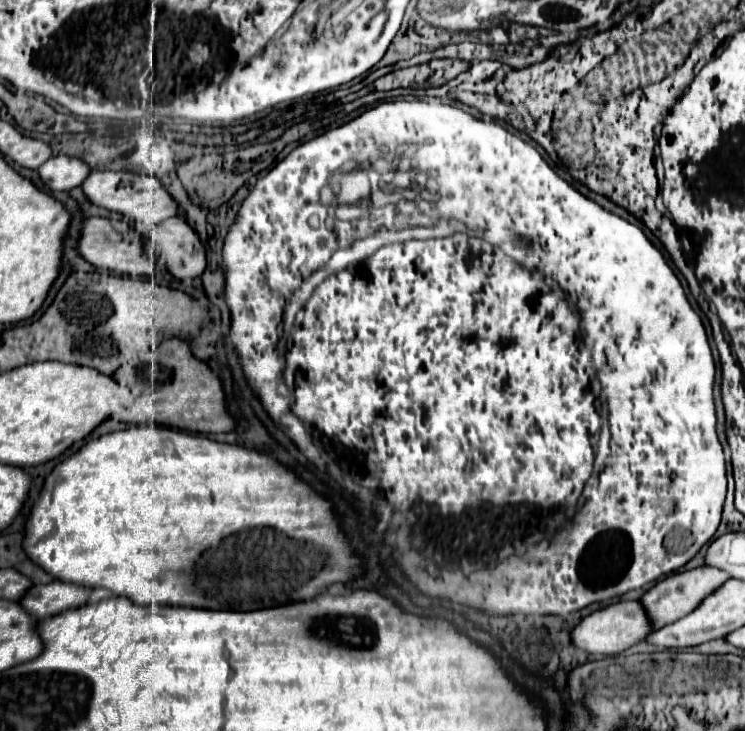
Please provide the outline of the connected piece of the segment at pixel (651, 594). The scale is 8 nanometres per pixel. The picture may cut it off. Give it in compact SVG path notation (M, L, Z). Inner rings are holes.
M701 566L701 568L695 568L695 570L687 570L687 572L667 576L665 580L657 582L651 590L647 590L643 594L641 604L643 604L645 616L649 618L649 624L653 626L653 630L659 630L667 624L673 624L675 620L693 612L697 608L697 604L701 602L701 598L705 598L705 594L711 594L717 586L721 586L727 580L729 578L725 578L725 574L721 574L721 570L713 570L711 566Z

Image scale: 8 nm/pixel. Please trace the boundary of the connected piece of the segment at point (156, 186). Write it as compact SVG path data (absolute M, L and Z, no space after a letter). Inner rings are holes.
M93 172L87 176L81 184L83 194L93 202L95 206L107 208L111 212L117 212L133 222L143 222L143 224L157 224L163 222L165 218L171 218L177 214L177 206L173 198L161 188L157 178L151 176L137 176L131 172Z

